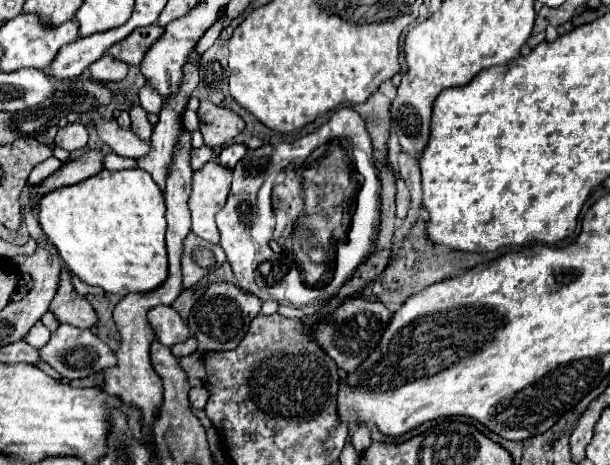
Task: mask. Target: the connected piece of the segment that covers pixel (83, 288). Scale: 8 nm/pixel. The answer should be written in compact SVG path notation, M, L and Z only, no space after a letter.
M72 274L72 284L74 284L76 292L82 294L82 296L86 296L86 294L98 294L98 296L104 296L104 294L106 294L102 288L96 288L96 286L90 286L90 284L82 282L76 274Z

